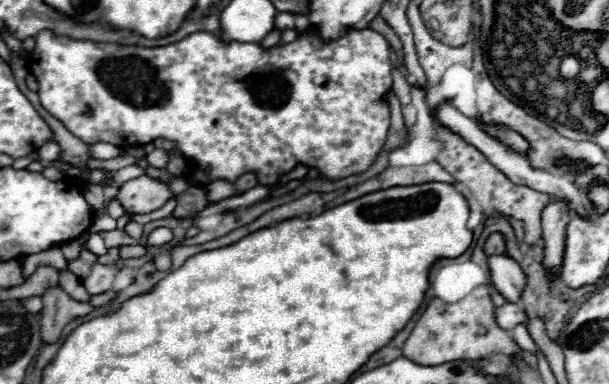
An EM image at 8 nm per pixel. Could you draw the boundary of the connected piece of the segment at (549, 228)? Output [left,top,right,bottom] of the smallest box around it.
[543,200,571,274]

